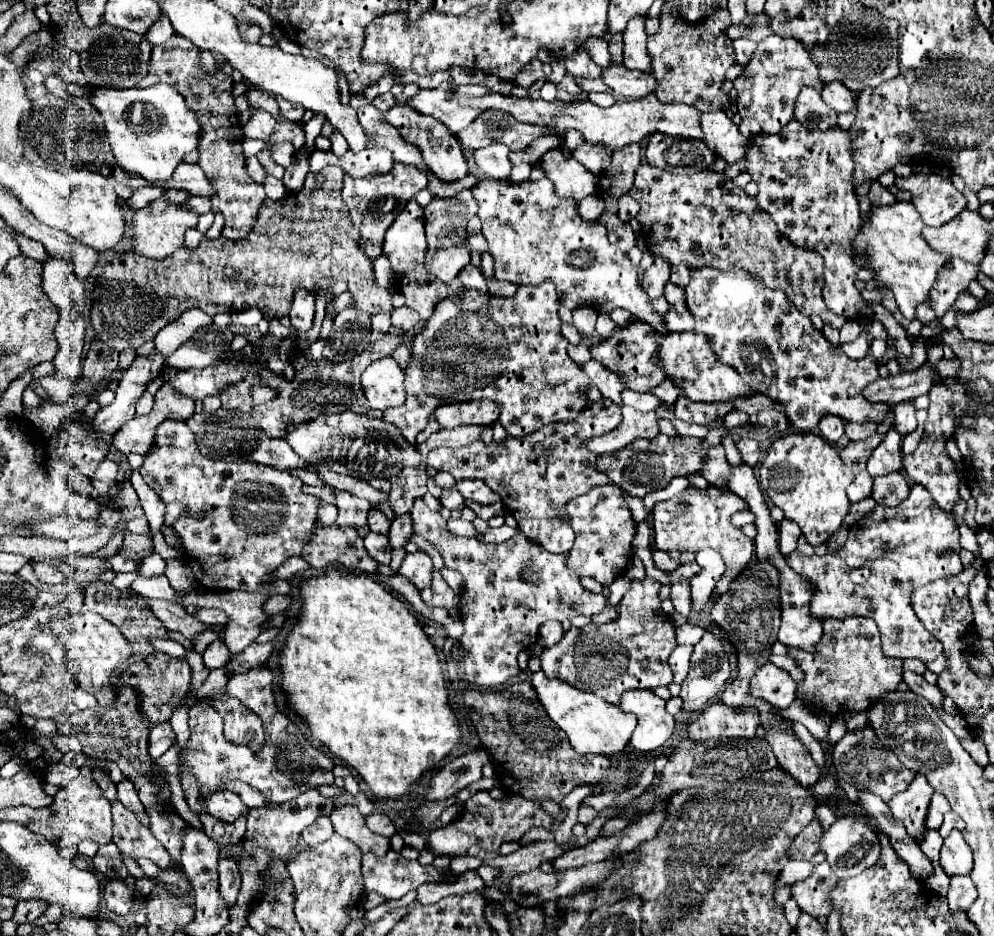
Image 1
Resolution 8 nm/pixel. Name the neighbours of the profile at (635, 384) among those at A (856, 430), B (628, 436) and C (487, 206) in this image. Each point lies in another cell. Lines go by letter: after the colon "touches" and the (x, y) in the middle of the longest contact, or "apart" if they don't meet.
A: apart
B: apart
C: touches (649, 325)

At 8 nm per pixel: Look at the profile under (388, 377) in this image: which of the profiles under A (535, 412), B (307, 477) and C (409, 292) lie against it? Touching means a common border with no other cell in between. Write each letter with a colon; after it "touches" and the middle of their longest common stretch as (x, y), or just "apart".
A: touches (400, 405)
B: apart
C: apart

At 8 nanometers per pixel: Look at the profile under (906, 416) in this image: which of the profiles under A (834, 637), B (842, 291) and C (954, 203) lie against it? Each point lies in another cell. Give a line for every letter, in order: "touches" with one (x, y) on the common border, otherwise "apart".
A: apart
B: apart
C: apart

